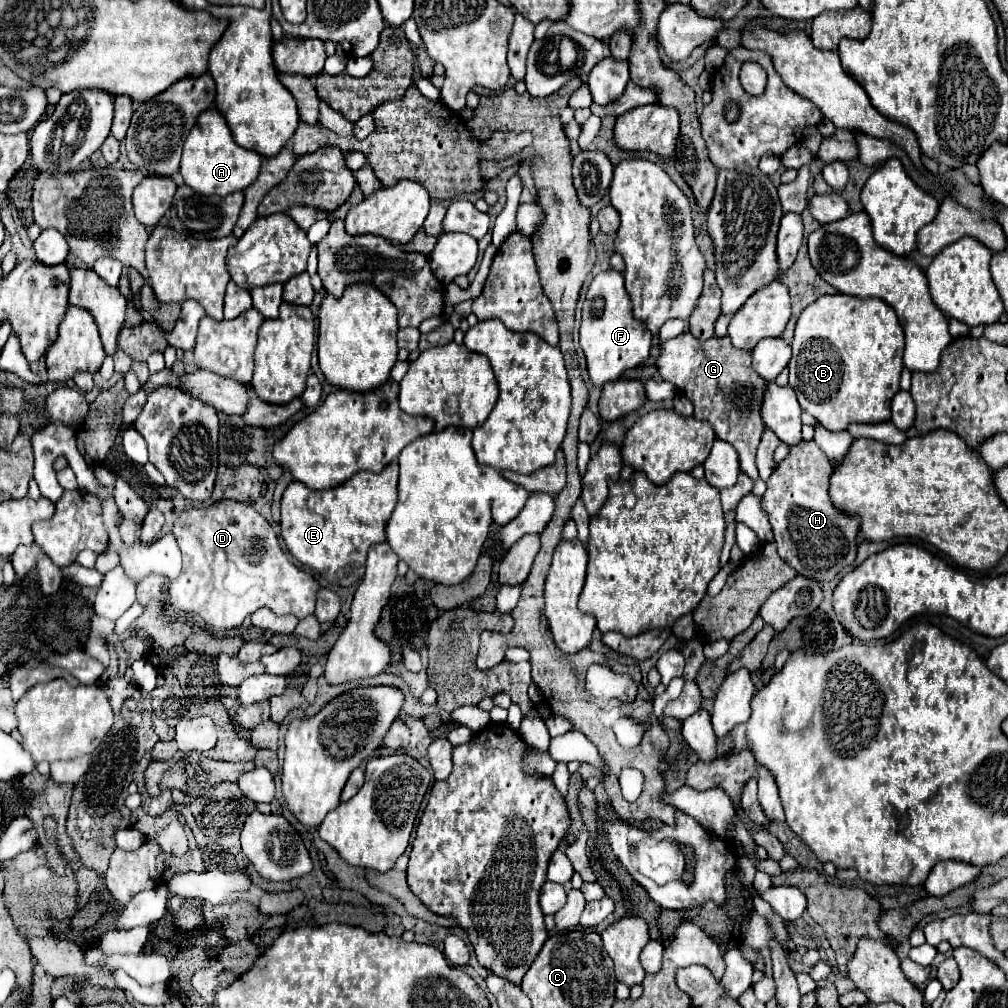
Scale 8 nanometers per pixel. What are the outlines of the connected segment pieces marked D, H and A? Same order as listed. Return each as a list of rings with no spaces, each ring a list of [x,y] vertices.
[[[219,500],[209,508],[185,508],[173,524],[173,536],[183,554],[183,568],[169,586],[169,604],[177,610],[197,612],[205,624],[213,624],[217,630],[241,626],[243,620],[259,608],[269,608],[277,616],[293,614],[299,620],[313,614],[321,584],[287,558],[273,526],[253,506],[235,500]]]
[[[809,440],[793,446],[789,456],[777,464],[763,494],[763,506],[773,526],[779,556],[797,570],[797,574],[817,582],[833,580],[843,568],[851,566],[857,556],[859,524],[829,500],[831,474],[833,464],[817,444]]]
[[[209,108],[201,112],[195,128],[189,132],[183,144],[183,156],[181,156],[181,174],[189,188],[193,188],[197,194],[205,194],[205,196],[215,194],[225,198],[253,184],[253,180],[259,174],[259,166],[261,166],[261,156],[253,150],[235,144],[227,122],[217,108]]]

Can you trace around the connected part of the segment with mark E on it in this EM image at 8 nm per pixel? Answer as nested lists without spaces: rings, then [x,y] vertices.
[[[393,460],[383,472],[357,472],[347,482],[331,490],[311,490],[301,482],[291,482],[281,500],[281,534],[289,552],[305,566],[317,570],[331,584],[351,586],[363,578],[367,552],[373,544],[385,540],[385,524],[397,504],[399,464]]]

